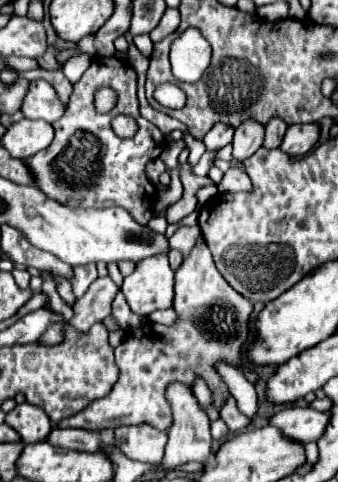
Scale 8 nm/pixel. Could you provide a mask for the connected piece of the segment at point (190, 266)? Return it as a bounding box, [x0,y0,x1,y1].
[54,247,252,431]

